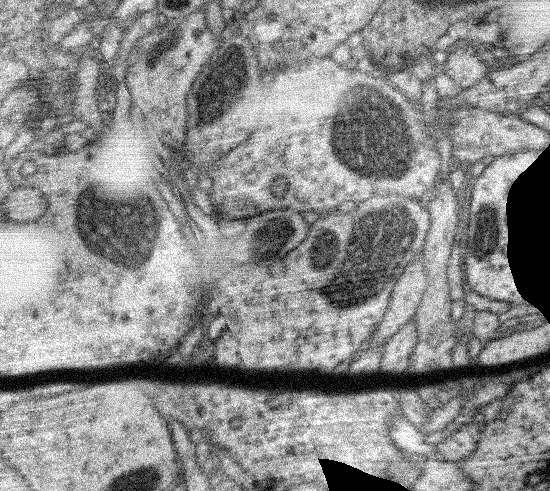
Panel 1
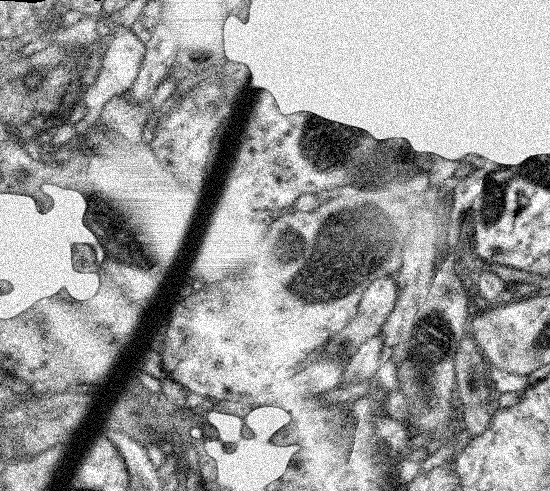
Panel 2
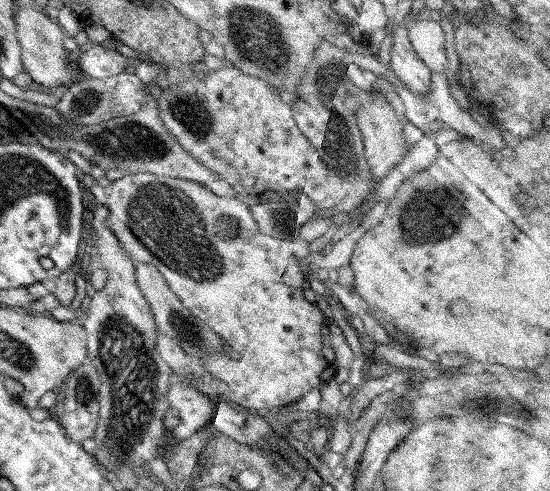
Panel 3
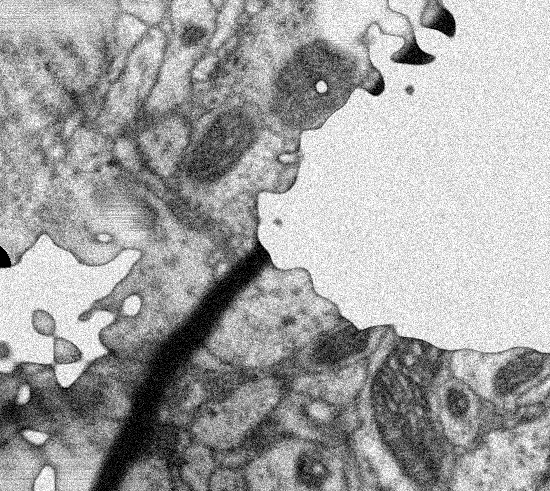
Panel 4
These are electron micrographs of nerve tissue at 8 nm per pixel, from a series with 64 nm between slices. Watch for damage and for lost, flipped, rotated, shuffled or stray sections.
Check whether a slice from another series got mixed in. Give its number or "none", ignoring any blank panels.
none

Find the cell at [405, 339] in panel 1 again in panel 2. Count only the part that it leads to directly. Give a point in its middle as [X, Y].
[364, 366]

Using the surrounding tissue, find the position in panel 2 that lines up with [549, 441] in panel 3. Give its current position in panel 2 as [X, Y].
[11, 462]

